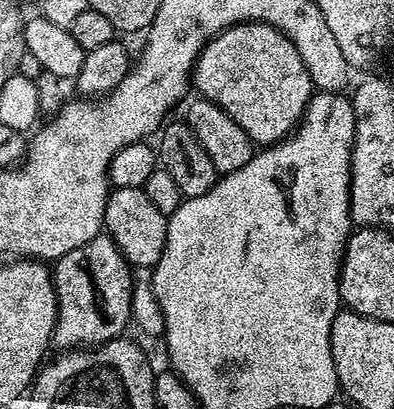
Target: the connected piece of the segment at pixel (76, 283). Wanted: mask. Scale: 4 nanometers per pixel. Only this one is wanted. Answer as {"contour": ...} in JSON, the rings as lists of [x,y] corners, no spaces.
{"contour":[[[104,233],[55,260],[56,327],[52,331],[52,343],[60,349],[87,349],[123,336],[124,326],[129,326],[132,317],[133,278],[134,271],[128,260],[113,239]]]}

